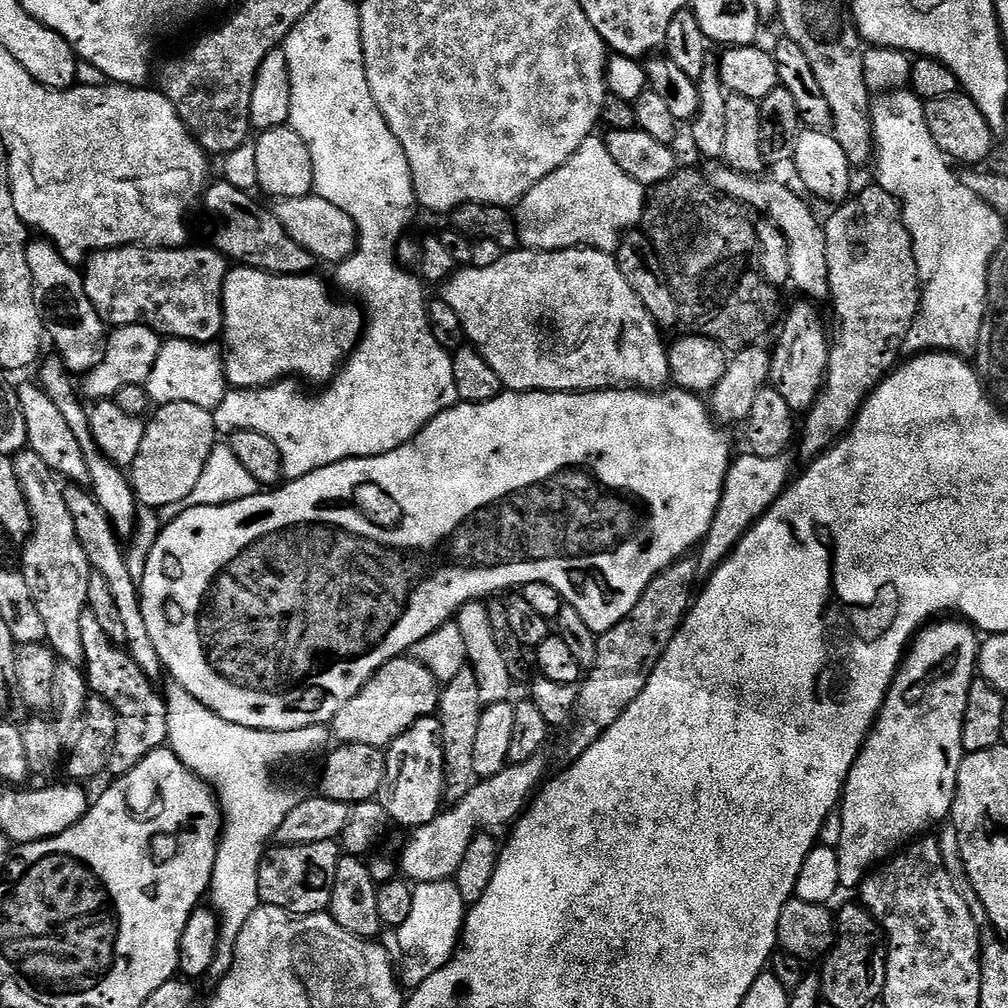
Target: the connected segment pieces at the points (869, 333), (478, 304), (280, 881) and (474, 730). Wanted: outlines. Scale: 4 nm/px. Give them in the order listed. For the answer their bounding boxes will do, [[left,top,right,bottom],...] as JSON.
[[798,186,922,462],[442,248,669,392],[258,840,341,916],[438,666,486,805]]

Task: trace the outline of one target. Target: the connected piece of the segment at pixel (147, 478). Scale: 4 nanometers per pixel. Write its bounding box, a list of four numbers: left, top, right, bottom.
[130,402,218,510]

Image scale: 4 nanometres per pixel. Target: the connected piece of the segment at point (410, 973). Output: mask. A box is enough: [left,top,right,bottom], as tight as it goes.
[395,880,466,990]

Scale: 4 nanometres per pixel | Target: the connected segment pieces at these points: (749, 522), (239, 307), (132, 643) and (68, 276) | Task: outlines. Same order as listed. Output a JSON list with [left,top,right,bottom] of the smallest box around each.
[[698,454,792,574],[222,267,366,390],[63,486,162,681],[26,238,106,373]]

